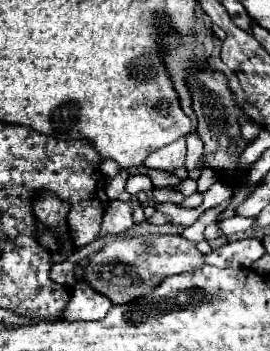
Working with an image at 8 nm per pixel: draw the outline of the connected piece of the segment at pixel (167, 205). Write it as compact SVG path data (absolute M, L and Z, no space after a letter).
M156 202L154 210L162 212L164 216L168 216L170 226L178 226L178 224L188 226L188 224L194 224L194 220L198 220L198 218L190 218L192 208L182 208L182 206L172 204L172 202Z

